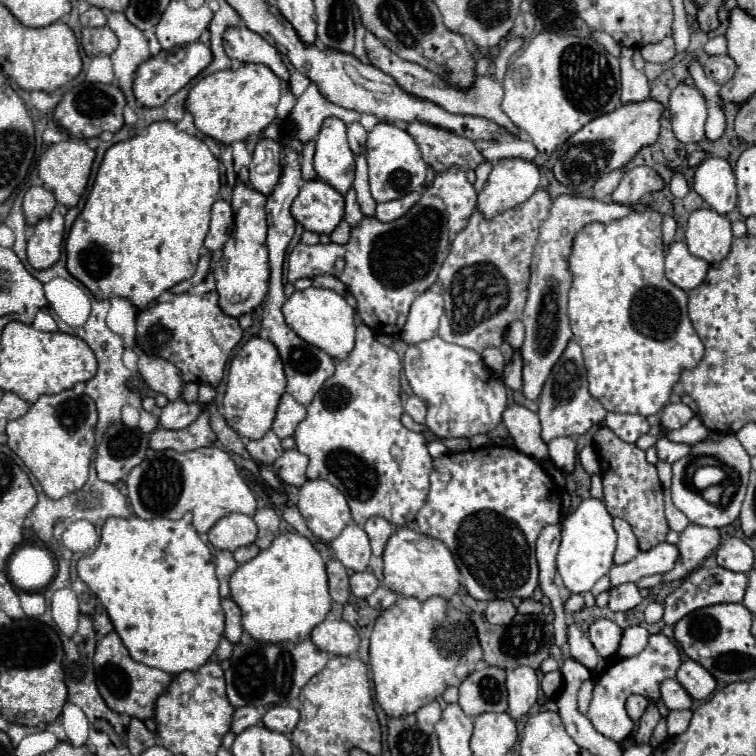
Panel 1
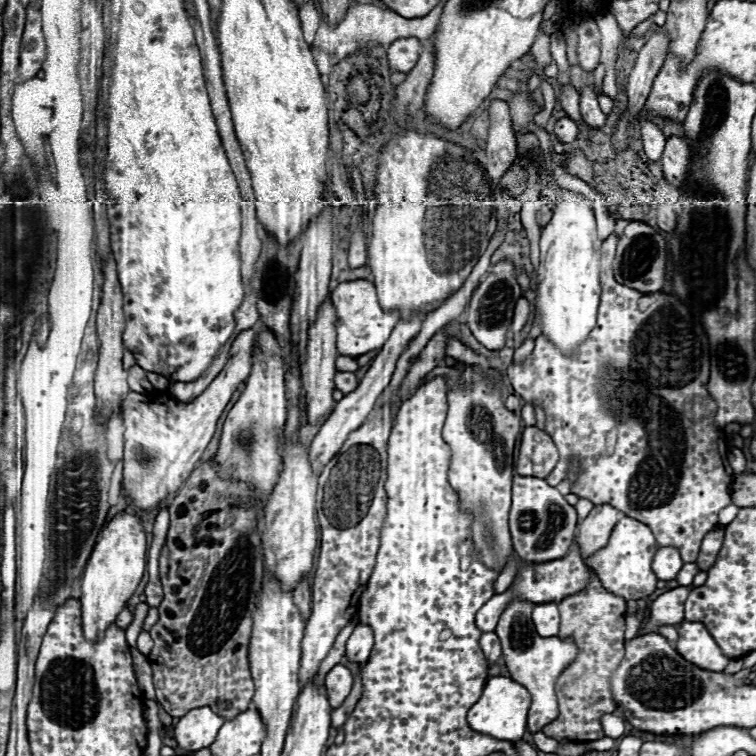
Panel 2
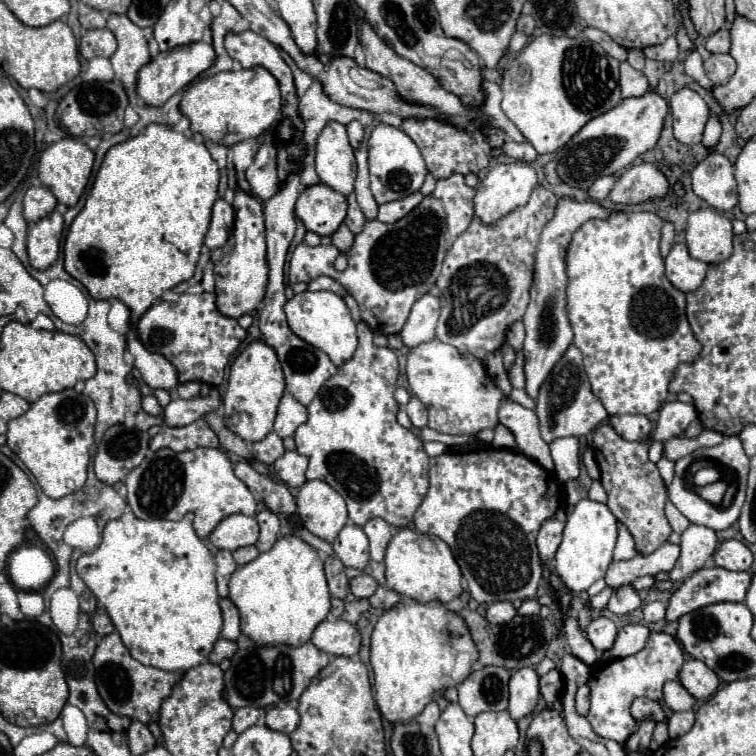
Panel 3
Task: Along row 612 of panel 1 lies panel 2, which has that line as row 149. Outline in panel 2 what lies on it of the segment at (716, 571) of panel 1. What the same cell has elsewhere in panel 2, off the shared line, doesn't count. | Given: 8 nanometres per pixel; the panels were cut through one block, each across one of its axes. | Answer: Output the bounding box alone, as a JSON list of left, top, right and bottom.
[662,138,690,190]

